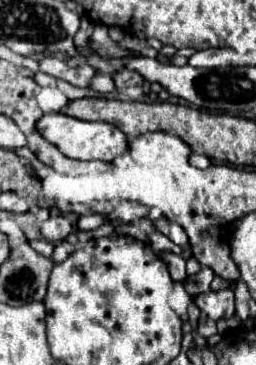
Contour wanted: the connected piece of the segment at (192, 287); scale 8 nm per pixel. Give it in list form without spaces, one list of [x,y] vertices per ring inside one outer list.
[[[203,267],[197,275],[191,275],[187,281],[185,281],[185,289],[191,297],[197,297],[201,293],[207,293],[209,291],[209,283],[213,279],[213,271]]]

